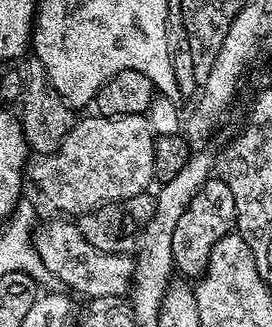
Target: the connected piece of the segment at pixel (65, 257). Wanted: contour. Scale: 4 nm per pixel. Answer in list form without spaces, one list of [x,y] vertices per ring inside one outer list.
[[[57,218],[52,224],[47,224],[39,233],[33,236],[33,252],[39,255],[39,260],[60,280],[72,288],[72,293],[80,292],[83,298],[96,296],[126,297],[135,274],[135,262],[130,255],[117,252],[102,252],[97,246],[89,246],[81,234],[78,223],[67,218]]]

